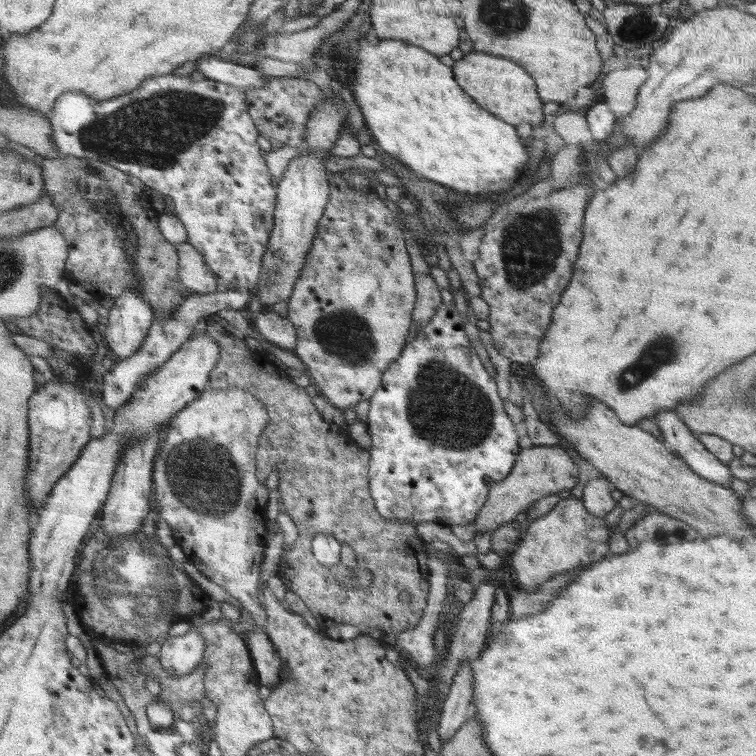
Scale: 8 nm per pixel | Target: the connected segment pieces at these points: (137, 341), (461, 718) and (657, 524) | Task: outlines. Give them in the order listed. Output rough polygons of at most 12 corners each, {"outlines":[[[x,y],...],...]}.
{"outlines":[[[127,288],[103,328],[116,361],[142,348],[155,319],[142,291]],[[461,662],[436,724],[442,744],[475,712],[471,662]],[[648,511],[623,535],[633,549],[644,541],[681,541],[685,521]]]}

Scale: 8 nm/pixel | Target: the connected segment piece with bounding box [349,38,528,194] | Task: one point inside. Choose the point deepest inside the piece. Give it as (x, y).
(419, 115)

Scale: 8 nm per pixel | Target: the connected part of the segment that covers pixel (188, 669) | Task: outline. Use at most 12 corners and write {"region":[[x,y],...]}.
{"region":[[196,625],[161,644],[159,663],[167,674],[186,676],[203,658]]}

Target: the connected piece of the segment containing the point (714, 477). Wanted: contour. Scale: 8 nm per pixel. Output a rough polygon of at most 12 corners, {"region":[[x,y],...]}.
{"region":[[674,410],[657,412],[660,439],[696,474],[722,487],[733,475]]}

